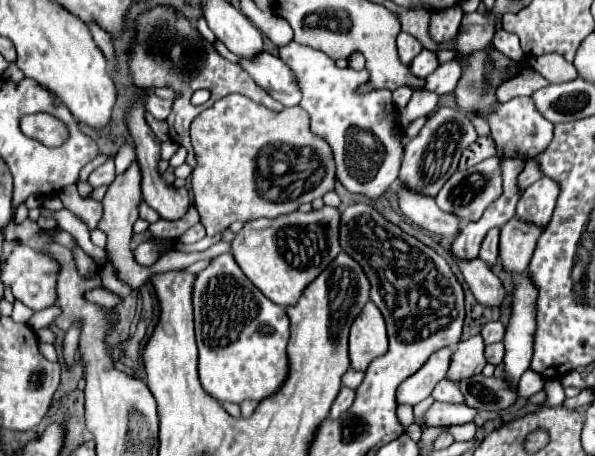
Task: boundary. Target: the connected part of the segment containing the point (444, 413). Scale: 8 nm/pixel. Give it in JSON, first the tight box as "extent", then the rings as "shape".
{"extent":[426,403,476,425],"shape":[[[434,403],[426,413],[426,425],[460,425],[470,423],[476,417],[476,409],[468,405],[446,405]]]}

